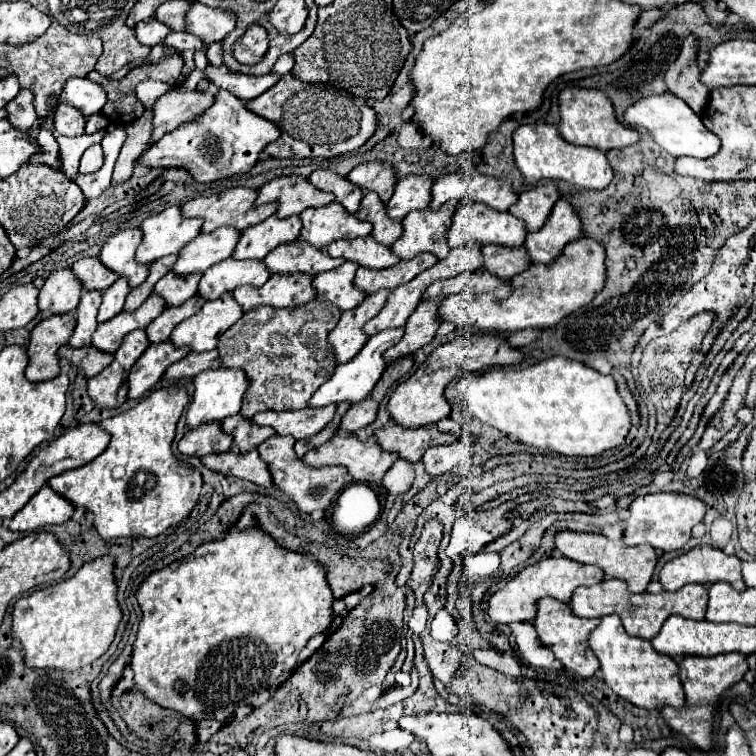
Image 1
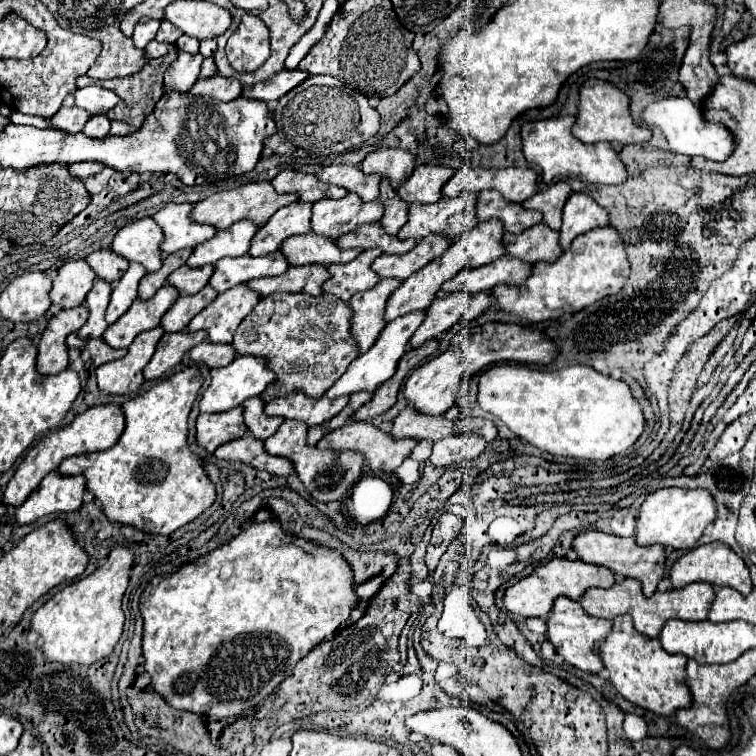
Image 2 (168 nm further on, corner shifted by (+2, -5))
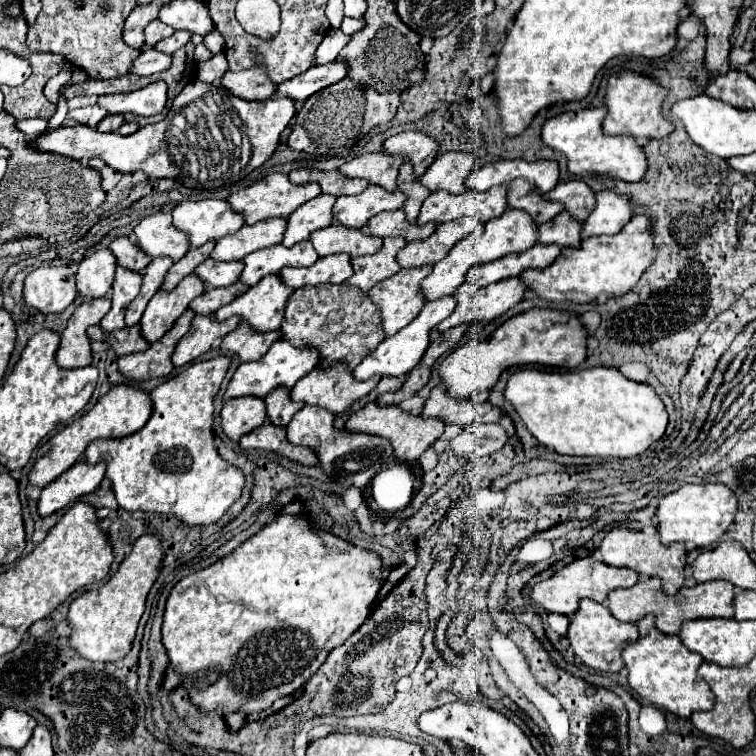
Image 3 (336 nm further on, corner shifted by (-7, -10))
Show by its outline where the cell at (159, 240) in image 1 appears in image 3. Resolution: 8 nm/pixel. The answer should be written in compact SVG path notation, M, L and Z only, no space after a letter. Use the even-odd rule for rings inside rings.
M226 199L184 201L174 207L174 225L190 235L190 247L200 247L210 239L236 233L244 219Z

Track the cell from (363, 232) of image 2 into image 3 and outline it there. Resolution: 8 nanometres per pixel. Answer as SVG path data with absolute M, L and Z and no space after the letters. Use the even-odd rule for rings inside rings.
M382 211L370 219L370 223L364 227L366 233L376 237L404 237L406 241L426 239L436 229L436 223L416 225L408 223L404 211Z

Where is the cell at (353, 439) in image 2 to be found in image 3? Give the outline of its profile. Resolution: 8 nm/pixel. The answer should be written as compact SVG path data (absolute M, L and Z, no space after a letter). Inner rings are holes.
M376 401L354 411L350 415L350 419L346 421L346 429L348 431L364 431L364 433L372 433L372 435L380 435L380 437L390 439L392 447L394 447L394 455L402 463L416 461L444 433L444 425L440 419L426 419L422 415L412 415L412 413L400 409L400 405L380 407Z

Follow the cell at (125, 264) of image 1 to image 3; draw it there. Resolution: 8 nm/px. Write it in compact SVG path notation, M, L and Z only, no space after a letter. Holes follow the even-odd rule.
M156 213L156 215L144 217L136 225L134 233L136 233L138 245L150 257L166 255L178 261L190 251L190 243L188 243L190 239L174 227L170 213Z

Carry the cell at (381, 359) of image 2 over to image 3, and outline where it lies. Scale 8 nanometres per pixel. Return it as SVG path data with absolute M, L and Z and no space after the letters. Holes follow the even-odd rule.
M448 295L448 297L442 297L442 299L436 299L436 301L428 301L424 305L424 309L420 311L420 315L410 323L406 325L404 329L400 329L398 333L386 337L378 347L376 351L372 351L372 355L368 355L356 369L354 369L354 377L358 381L366 381L370 379L372 375L380 373L380 375L396 375L396 377L402 377L406 375L408 371L412 371L418 361L422 359L424 351L428 349L428 343L430 343L430 331L440 323L444 321L456 307L456 299L454 295Z

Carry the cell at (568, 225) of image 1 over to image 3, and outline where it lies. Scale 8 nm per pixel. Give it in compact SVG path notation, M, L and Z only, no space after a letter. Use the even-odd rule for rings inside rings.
M598 191L596 201L596 209L584 221L584 239L592 235L614 235L634 215L634 203L630 203L626 195L618 195L616 191Z

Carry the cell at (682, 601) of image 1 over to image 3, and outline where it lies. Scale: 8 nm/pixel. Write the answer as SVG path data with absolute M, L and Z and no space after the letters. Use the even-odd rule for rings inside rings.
M650 577L646 581L638 581L634 587L628 589L614 589L608 595L608 609L612 611L612 615L618 621L630 621L636 623L638 619L646 617L646 615L654 615L656 617L656 627L662 633L668 635L676 635L680 631L680 625L686 619L712 619L712 617L724 617L724 619L732 619L734 617L734 585L728 581L706 581L706 583L698 583L694 587L682 587L674 597L666 595L662 591L662 581L658 577Z

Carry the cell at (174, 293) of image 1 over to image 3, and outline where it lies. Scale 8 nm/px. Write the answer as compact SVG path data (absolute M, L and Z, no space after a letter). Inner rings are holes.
M206 259L202 265L196 267L194 271L208 287L226 287L238 281L238 275L242 273L242 261L214 261Z

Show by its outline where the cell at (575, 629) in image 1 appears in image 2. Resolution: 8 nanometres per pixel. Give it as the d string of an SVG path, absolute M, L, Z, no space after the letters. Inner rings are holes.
M565 596L555 600L553 610L547 618L547 640L555 646L557 654L563 656L565 664L571 664L571 666L575 666L583 672L591 672L591 674L597 674L603 670L603 662L599 658L599 644L607 638L609 632L611 632L611 620L587 616L579 602L569 600Z

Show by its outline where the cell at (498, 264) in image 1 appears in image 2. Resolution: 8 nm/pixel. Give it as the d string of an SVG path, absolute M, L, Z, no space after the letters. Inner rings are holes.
M545 224L531 226L523 234L505 234L503 236L505 256L517 258L525 264L537 262L555 262L561 256L559 232L549 230Z

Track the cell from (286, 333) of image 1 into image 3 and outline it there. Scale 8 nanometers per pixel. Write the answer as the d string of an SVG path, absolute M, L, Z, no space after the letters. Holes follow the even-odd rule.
M340 283L322 287L302 287L296 289L288 299L286 317L282 321L282 339L288 339L296 347L314 345L320 349L322 367L332 365L334 361L344 361L350 367L362 363L386 337L382 331L382 321L378 319L378 307L370 303L368 293L358 291L354 285Z

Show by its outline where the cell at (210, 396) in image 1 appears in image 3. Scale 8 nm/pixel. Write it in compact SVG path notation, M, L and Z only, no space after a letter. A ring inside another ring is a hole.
M278 341L270 347L270 351L258 359L258 361L250 361L250 363L242 363L226 393L224 393L224 399L234 399L234 397L244 397L244 395L254 395L254 397L266 397L272 389L276 389L278 385L286 385L286 387L294 387L296 381L300 377L304 377L310 369L314 369L314 363L318 363L320 359L320 353L318 349L314 347L294 347L290 341ZM262 389L268 389L268 391L262 391Z

